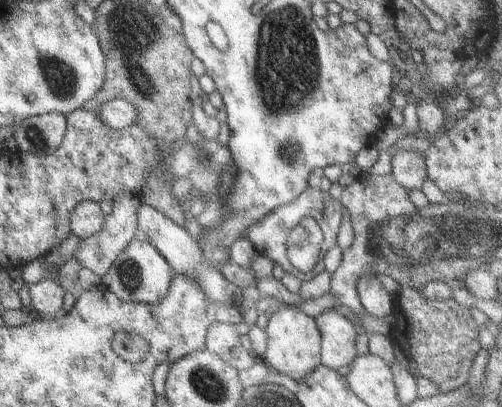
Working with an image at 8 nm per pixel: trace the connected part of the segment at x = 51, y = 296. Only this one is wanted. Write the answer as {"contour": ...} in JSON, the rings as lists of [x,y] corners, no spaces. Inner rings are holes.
{"contour":[[[42,279],[29,284],[30,302],[27,309],[36,310],[41,318],[60,309],[65,290],[52,279]]]}

